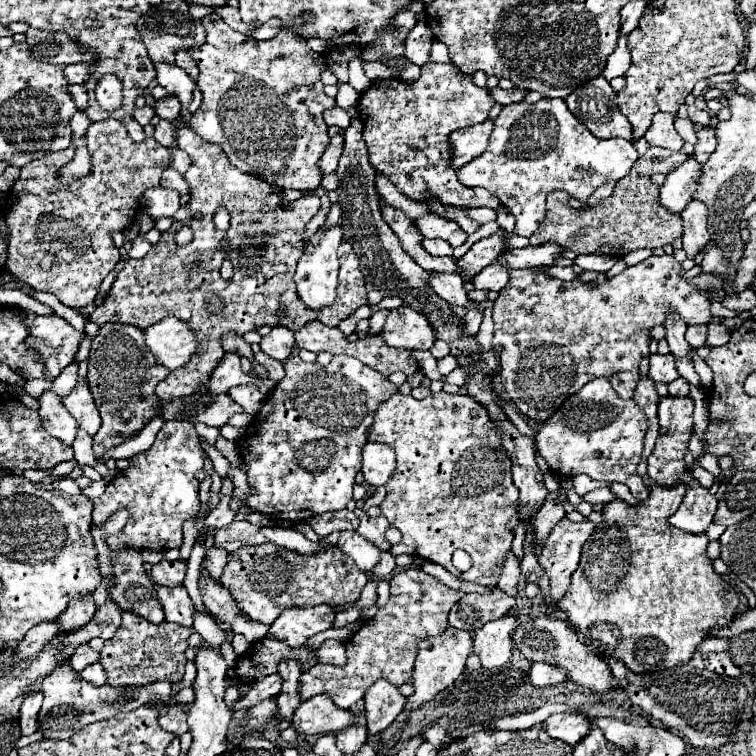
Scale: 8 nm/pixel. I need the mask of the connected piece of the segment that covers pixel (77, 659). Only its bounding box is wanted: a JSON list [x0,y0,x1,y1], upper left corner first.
[71,644,99,672]

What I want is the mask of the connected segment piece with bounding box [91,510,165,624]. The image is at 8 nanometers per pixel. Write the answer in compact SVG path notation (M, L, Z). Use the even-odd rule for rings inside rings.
M117 510L101 526L91 524L91 536L95 540L101 578L111 582L111 588L107 592L109 592L109 598L119 606L121 612L133 612L133 614L139 614L141 618L147 618L153 624L159 624L159 622L165 620L165 616L163 616L163 608L161 608L161 604L157 600L157 594L155 594L155 584L145 574L141 550L135 550L135 548L109 548L107 546L107 538L113 536L113 534L119 534L123 530L125 522L127 522L127 510Z

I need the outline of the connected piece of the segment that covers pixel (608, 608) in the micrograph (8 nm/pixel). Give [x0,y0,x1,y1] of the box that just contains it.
[557,484,739,674]

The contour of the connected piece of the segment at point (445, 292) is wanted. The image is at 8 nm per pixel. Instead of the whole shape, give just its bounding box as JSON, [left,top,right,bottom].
[431,274,479,310]

